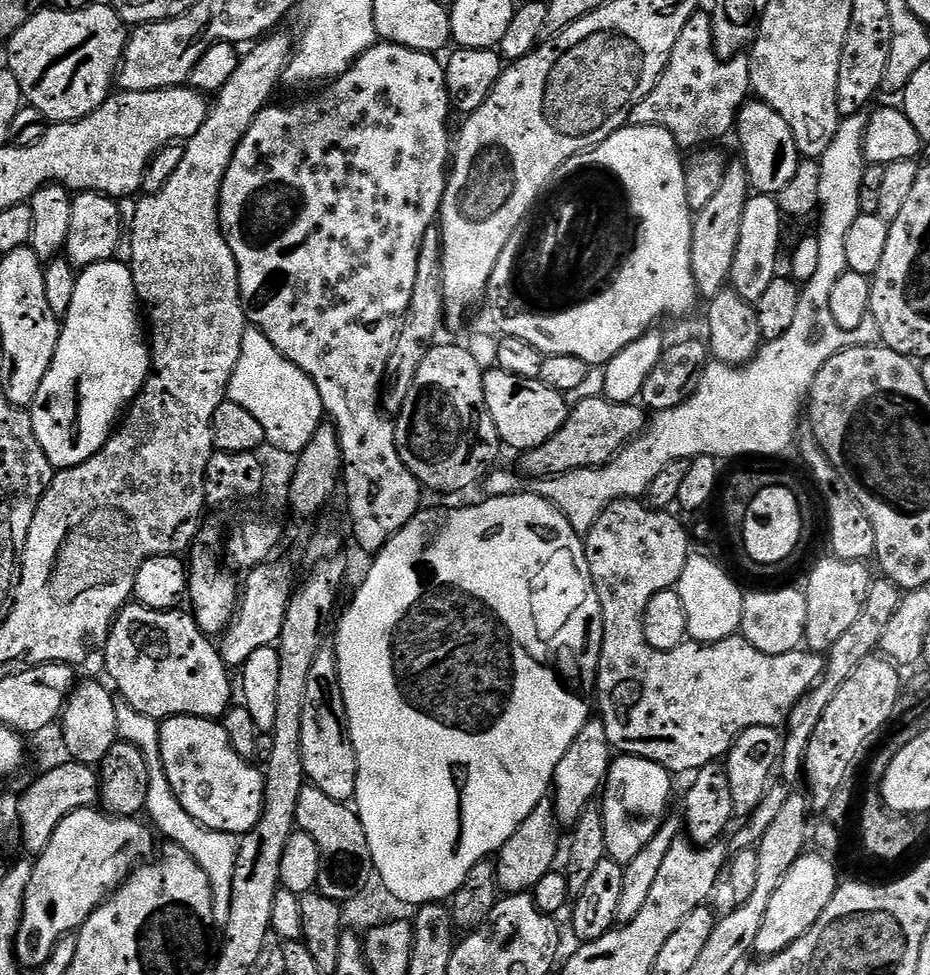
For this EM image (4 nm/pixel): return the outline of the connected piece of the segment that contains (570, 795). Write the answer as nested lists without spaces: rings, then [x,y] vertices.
[[[590,718],[582,730],[578,730],[578,738],[570,742],[570,750],[558,762],[556,772],[552,775],[554,785],[554,807],[557,821],[561,825],[571,826],[578,822],[578,818],[583,814],[584,809],[597,799],[602,785],[608,778],[608,767],[612,765],[614,759],[614,749],[606,738],[606,726],[599,718]]]

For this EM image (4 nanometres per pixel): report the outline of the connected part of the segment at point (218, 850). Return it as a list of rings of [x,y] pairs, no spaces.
[[[121,698],[117,699],[116,709],[118,710],[119,739],[138,746],[138,750],[142,750],[142,758],[146,758],[146,770],[150,774],[150,790],[146,790],[147,819],[159,835],[161,832],[162,835],[169,836],[167,839],[171,843],[186,850],[186,854],[190,854],[190,858],[194,858],[194,862],[198,862],[198,866],[202,866],[202,870],[206,870],[206,878],[210,878],[214,918],[217,925],[222,926],[230,914],[230,898],[234,890],[234,862],[238,862],[239,839],[231,836],[229,832],[215,832],[213,828],[204,827],[194,818],[190,818],[190,814],[186,814],[182,802],[178,802],[164,773],[162,750],[160,749],[161,721],[140,714]]]

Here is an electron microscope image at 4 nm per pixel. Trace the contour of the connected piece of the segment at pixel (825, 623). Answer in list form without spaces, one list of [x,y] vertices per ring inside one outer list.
[[[827,558],[820,560],[812,568],[812,573],[808,576],[808,585],[803,585],[802,591],[806,598],[806,626],[803,643],[813,652],[826,654],[854,626],[854,621],[858,619],[858,614],[862,610],[862,605],[866,602],[868,587],[872,585],[873,573],[868,573],[869,565],[858,560],[838,560]]]

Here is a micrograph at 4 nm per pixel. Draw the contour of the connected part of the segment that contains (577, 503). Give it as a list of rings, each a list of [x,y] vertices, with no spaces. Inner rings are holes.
[[[861,114],[858,116],[846,116],[841,119],[840,125],[838,126],[838,134],[834,134],[834,142],[830,142],[830,146],[826,146],[826,150],[818,157],[821,168],[821,192],[820,192],[820,204],[818,209],[818,219],[820,218],[820,229],[815,233],[818,238],[818,271],[814,273],[814,278],[810,278],[801,287],[800,297],[798,298],[798,311],[794,317],[794,326],[790,326],[790,330],[786,330],[786,334],[782,334],[782,338],[777,340],[769,340],[761,343],[760,351],[756,353],[756,356],[749,364],[743,366],[733,366],[731,364],[722,364],[719,362],[709,363],[708,368],[702,374],[702,382],[698,382],[698,390],[694,390],[694,394],[690,394],[690,398],[686,398],[686,402],[682,402],[682,406],[674,406],[674,410],[662,410],[661,412],[655,413],[647,421],[646,427],[643,432],[640,433],[636,439],[631,440],[619,454],[615,456],[608,464],[604,464],[600,468],[583,468],[582,470],[574,470],[573,472],[567,472],[561,476],[550,476],[547,480],[538,480],[534,484],[535,495],[541,496],[544,500],[549,502],[558,509],[563,516],[566,518],[566,522],[570,522],[570,526],[574,526],[574,530],[581,534],[587,534],[588,531],[594,526],[594,522],[602,514],[602,510],[606,510],[606,506],[610,506],[616,500],[630,500],[633,498],[640,498],[645,495],[650,486],[650,482],[654,482],[654,478],[658,478],[658,473],[661,470],[666,470],[666,466],[670,466],[670,462],[675,460],[686,460],[694,461],[699,456],[714,456],[717,461],[725,462],[731,456],[780,456],[788,447],[793,444],[797,439],[796,436],[796,419],[801,419],[802,409],[806,404],[806,397],[811,389],[814,378],[818,374],[818,370],[828,361],[829,356],[834,352],[840,351],[842,348],[861,348],[866,345],[874,345],[881,341],[880,331],[878,330],[878,324],[875,322],[871,314],[863,319],[861,325],[857,329],[852,331],[842,330],[838,326],[838,322],[834,322],[834,314],[830,314],[830,290],[834,287],[835,283],[838,282],[842,274],[849,271],[848,266],[848,255],[846,254],[846,234],[850,234],[850,226],[854,226],[854,222],[860,215],[860,207],[858,206],[858,194],[862,194],[862,174],[866,167],[866,161],[864,159],[864,135],[866,134],[866,126],[868,125],[868,116]]]

